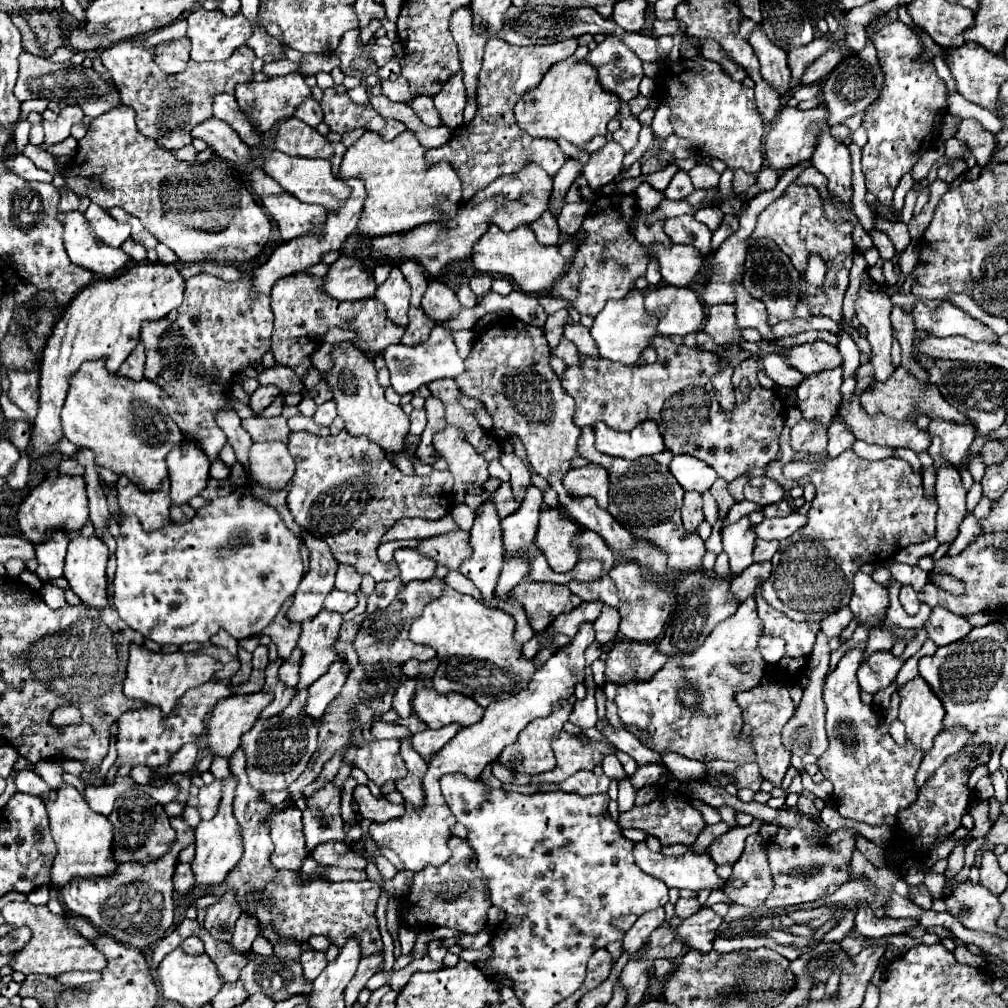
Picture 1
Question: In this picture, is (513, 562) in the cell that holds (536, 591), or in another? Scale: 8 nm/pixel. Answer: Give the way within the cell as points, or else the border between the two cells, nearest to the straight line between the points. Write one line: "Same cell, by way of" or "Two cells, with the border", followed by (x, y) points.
Two cells, with the border (529, 575), (523, 577), (523, 580), (513, 591), (513, 597), (515, 597), (517, 603), (521, 604), (528, 618)

